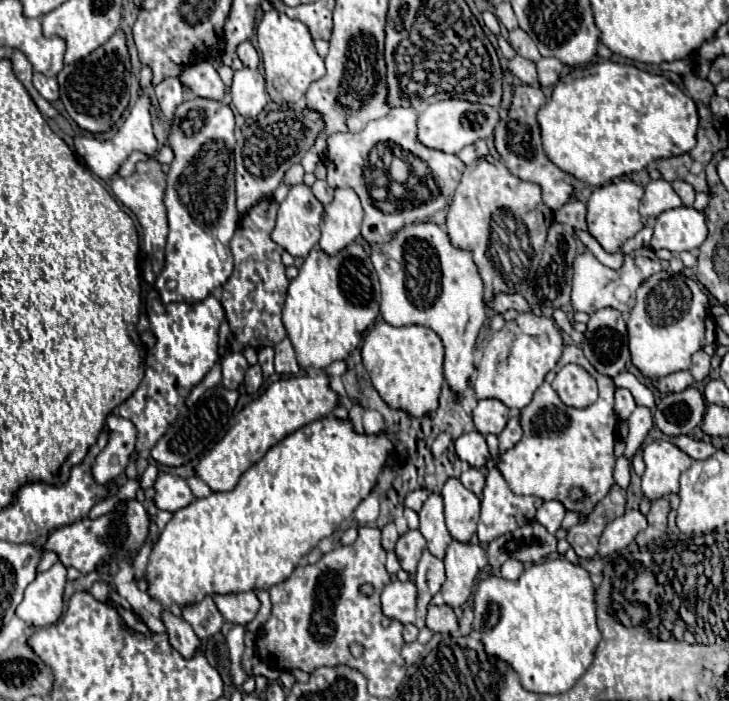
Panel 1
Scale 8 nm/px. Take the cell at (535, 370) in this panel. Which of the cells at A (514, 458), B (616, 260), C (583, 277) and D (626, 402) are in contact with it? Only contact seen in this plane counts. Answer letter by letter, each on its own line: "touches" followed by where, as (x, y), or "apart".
A: touches (543, 381)
B: apart
C: apart
D: apart

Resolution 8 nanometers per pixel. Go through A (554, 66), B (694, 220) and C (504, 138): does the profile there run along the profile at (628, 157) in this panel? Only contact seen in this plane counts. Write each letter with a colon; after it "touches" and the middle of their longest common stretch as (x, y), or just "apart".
A: touches (555, 83)
B: apart
C: touches (541, 140)

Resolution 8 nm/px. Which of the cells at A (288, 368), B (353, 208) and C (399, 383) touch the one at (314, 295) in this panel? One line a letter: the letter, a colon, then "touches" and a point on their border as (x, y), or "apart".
A: touches (295, 354)
B: touches (334, 254)
C: touches (365, 333)

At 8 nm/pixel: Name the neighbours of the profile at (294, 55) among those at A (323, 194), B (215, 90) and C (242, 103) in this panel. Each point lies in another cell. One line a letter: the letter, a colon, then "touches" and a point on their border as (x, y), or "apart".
A: apart
B: apart
C: touches (265, 83)

